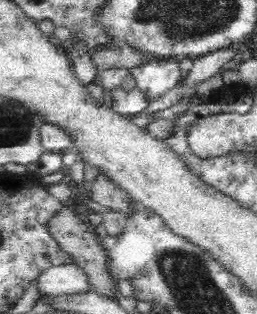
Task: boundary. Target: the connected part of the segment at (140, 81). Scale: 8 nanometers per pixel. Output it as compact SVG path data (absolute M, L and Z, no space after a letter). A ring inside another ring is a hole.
M151 58L147 63L129 69L128 73L135 78L136 88L148 99L155 100L175 88L175 85L181 80L180 60Z

